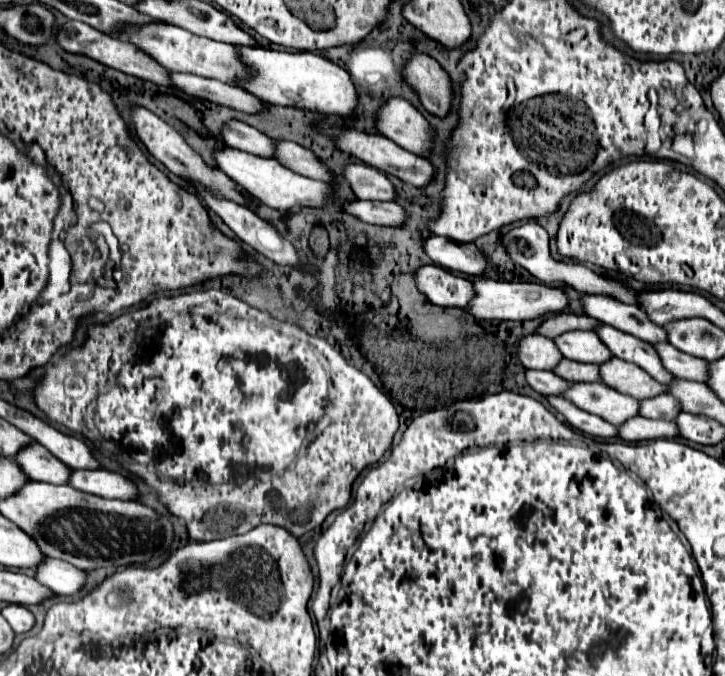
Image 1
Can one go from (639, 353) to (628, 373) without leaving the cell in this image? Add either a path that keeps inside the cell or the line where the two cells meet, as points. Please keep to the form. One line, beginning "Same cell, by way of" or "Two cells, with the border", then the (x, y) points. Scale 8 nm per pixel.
Two cells, with the border (613, 357), (636, 364), (636, 366), (639, 366), (652, 376), (654, 380), (669, 385)

